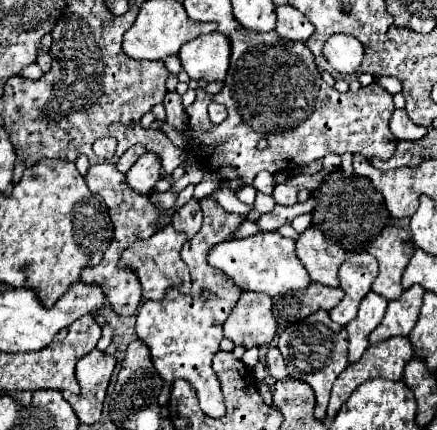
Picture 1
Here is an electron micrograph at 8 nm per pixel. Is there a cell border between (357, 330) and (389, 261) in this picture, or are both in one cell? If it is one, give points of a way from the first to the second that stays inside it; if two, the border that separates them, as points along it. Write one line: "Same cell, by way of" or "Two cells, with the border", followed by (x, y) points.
Two cells, with the border (372, 290), (378, 293), (378, 295), (381, 295), (385, 300), (388, 300), (389, 302)

